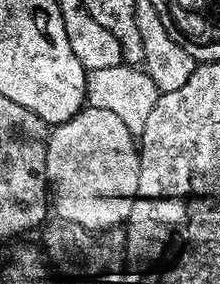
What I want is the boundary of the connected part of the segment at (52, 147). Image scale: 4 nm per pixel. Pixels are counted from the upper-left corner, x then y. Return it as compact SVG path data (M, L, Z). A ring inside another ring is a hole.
M86 106L75 117L52 128L47 145L47 173L51 188L51 207L61 219L86 227L89 231L108 232L117 229L128 220L131 205L139 189L139 143L133 134L107 109Z

